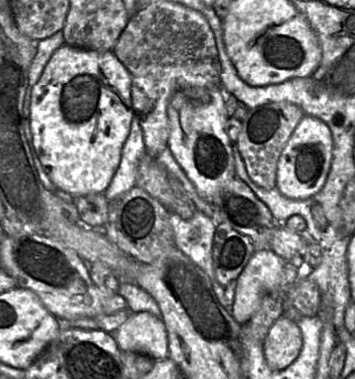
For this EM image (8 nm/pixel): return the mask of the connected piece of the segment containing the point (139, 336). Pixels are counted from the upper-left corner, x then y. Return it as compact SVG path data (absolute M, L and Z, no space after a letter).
M130 312L127 320L111 334L122 351L147 355L154 360L169 358L165 324L149 312Z

